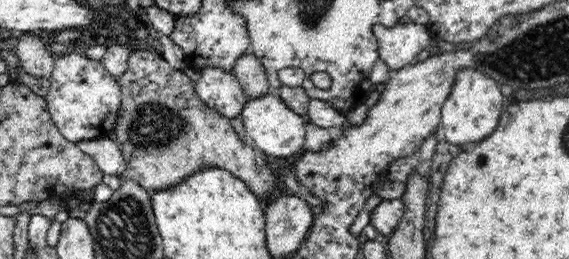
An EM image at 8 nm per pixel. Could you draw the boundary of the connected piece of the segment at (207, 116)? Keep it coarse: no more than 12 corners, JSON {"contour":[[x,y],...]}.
{"contour":[[140,45],[116,81],[125,177],[210,164],[264,204],[281,186],[195,82]]}

